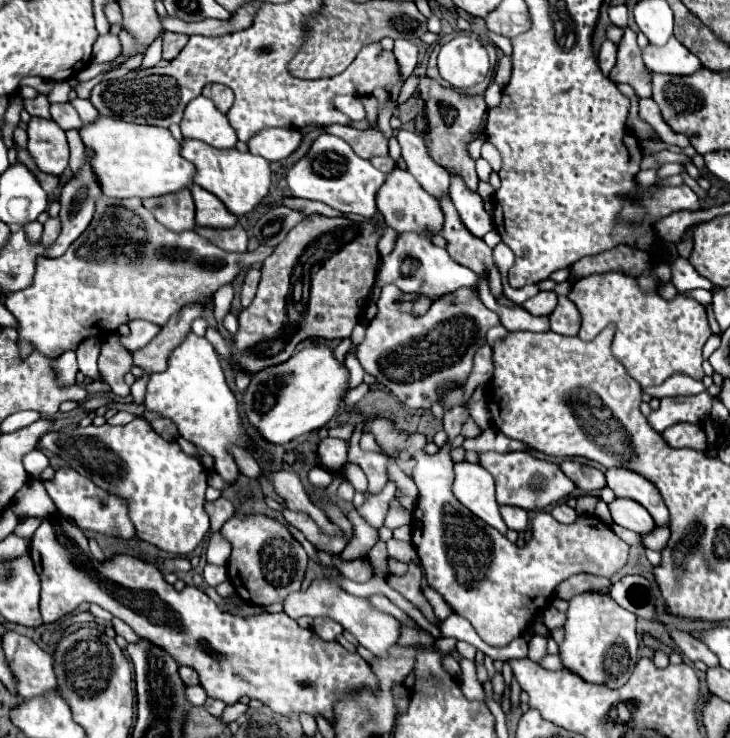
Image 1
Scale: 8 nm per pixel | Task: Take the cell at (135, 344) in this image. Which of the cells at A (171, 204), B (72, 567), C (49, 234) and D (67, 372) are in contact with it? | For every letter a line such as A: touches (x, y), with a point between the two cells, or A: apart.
A: apart
B: apart
C: apart
D: apart

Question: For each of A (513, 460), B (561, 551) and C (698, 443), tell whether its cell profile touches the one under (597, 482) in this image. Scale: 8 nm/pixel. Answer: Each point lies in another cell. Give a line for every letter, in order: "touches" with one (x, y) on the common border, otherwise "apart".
A: touches (567, 477)
B: apart
C: apart

